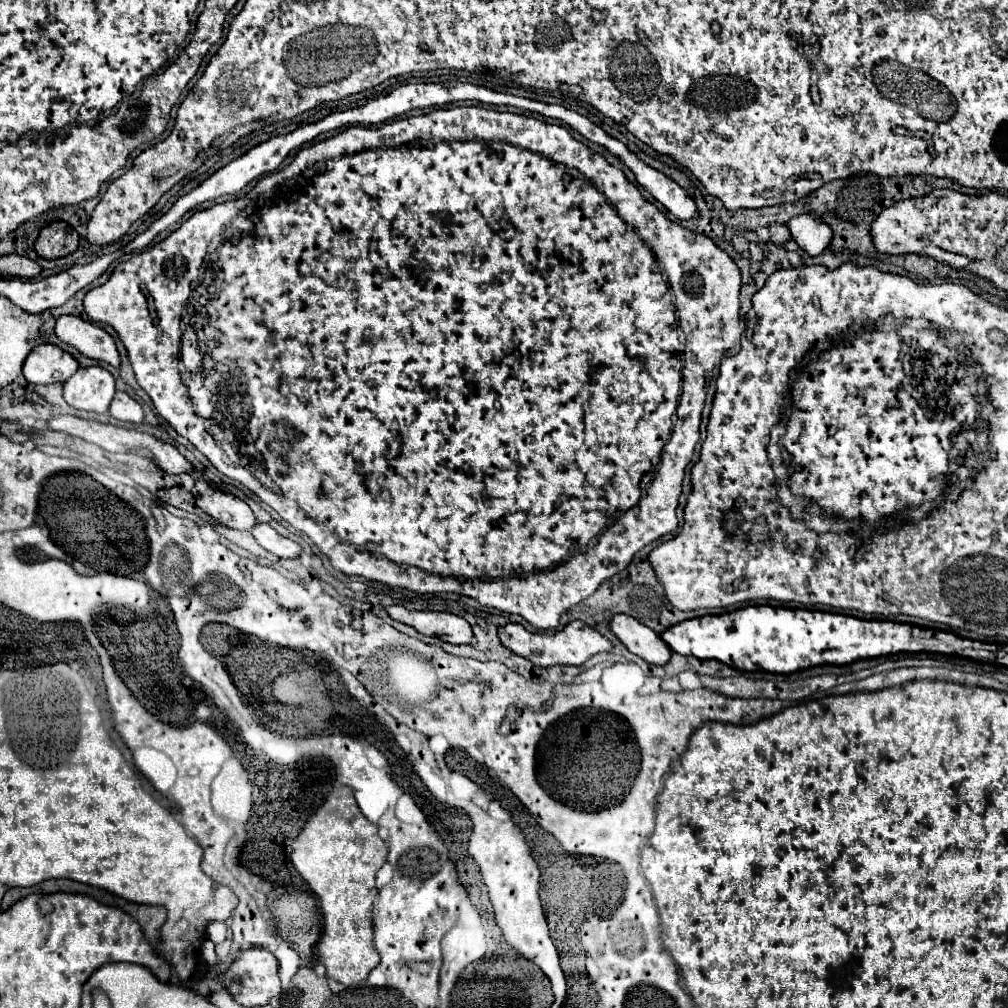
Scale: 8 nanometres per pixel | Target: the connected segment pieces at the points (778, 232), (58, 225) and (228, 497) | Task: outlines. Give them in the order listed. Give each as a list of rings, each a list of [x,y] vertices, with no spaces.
[[[772,224],[772,226],[768,226],[768,230],[772,234],[774,244],[784,244],[786,240],[790,240],[790,232],[786,230],[784,224]]]
[[[52,222],[50,226],[42,228],[34,250],[40,258],[62,258],[72,254],[78,248],[78,232],[66,222]]]
[[[196,480],[192,496],[206,514],[210,514],[214,520],[228,528],[252,530],[256,526],[256,518],[250,506],[230,492],[218,490],[204,480]]]

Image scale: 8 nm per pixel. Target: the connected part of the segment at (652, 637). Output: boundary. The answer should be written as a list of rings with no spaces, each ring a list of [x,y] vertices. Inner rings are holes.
[[[614,614],[612,622],[608,624],[612,634],[616,634],[616,638],[636,656],[644,658],[650,664],[662,666],[670,660],[672,650],[668,648],[668,644],[652,630],[648,630],[648,626],[644,626],[642,622],[636,622],[636,618],[628,618],[624,614]]]

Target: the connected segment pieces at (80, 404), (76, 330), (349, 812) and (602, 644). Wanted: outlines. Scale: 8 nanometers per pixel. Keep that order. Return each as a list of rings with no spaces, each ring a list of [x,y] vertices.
[[[100,366],[78,368],[76,374],[64,382],[64,400],[86,412],[108,412],[114,392],[114,376]]]
[[[60,316],[56,322],[56,336],[88,358],[108,362],[114,368],[120,366],[114,338],[100,326],[94,326],[94,322],[82,320],[80,316]]]
[[[348,786],[334,788],[324,806],[316,810],[288,846],[291,863],[320,898],[324,934],[318,944],[318,956],[326,966],[326,974],[346,986],[358,986],[380,962],[372,946],[372,902],[378,894],[374,876],[386,862],[388,846],[378,836],[378,828],[360,812]]]
[[[576,620],[570,622],[568,626],[564,626],[564,630],[556,632],[556,634],[534,634],[528,632],[524,626],[520,624],[506,624],[498,630],[498,638],[500,642],[514,654],[530,660],[536,666],[554,666],[554,664],[568,664],[568,666],[580,666],[584,664],[590,656],[598,654],[598,652],[608,652],[612,650],[612,642],[608,638],[604,638],[602,634],[598,634],[594,628],[590,628],[588,624]]]

